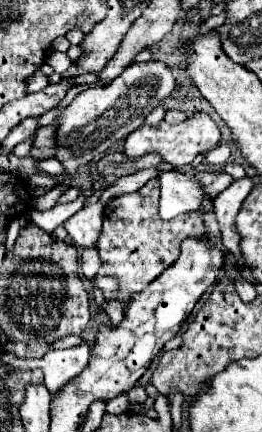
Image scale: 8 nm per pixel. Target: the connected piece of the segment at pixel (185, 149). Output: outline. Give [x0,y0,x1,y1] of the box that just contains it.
[123,113,221,167]

